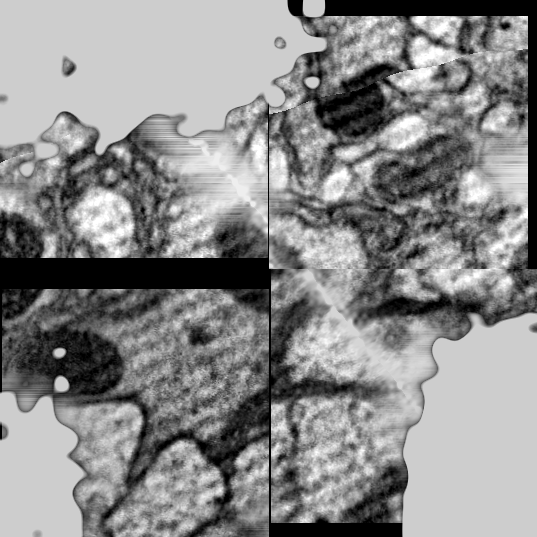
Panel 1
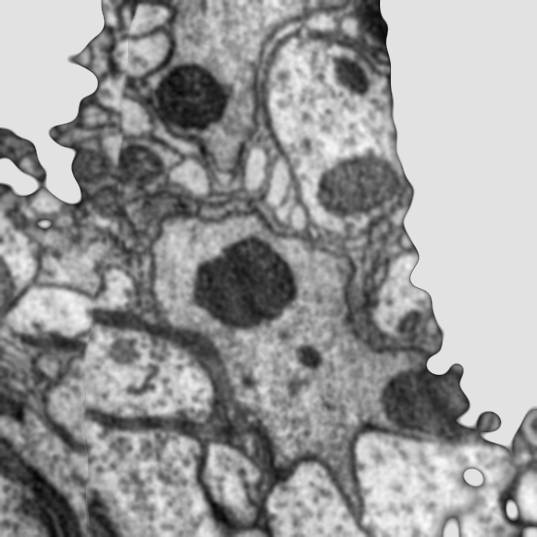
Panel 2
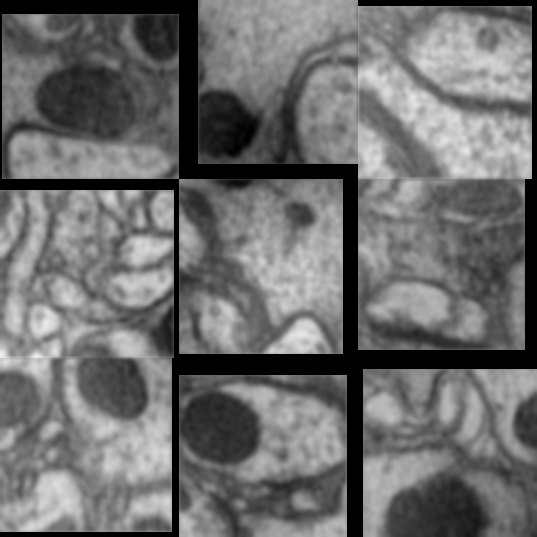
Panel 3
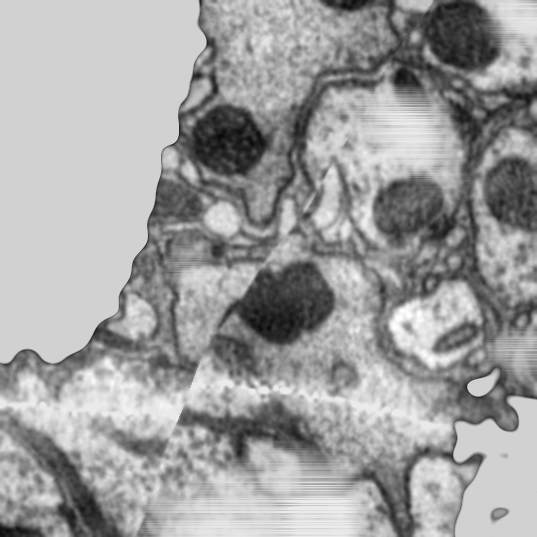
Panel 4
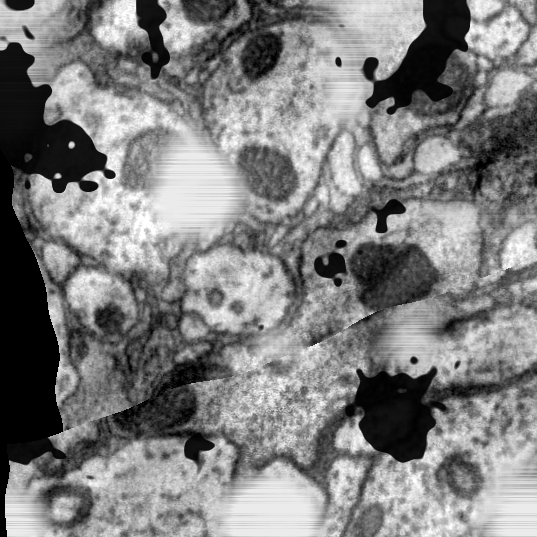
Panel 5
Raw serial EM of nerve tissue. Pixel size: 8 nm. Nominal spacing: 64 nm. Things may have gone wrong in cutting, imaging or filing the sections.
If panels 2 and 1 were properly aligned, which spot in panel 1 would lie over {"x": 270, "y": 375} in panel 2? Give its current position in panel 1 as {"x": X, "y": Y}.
{"x": 237, "y": 359}

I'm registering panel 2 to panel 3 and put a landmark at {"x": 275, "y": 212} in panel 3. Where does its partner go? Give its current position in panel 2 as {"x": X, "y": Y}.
{"x": 278, "y": 354}

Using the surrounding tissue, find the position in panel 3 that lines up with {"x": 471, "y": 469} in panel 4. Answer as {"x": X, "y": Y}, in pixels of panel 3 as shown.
{"x": 67, "y": 142}

